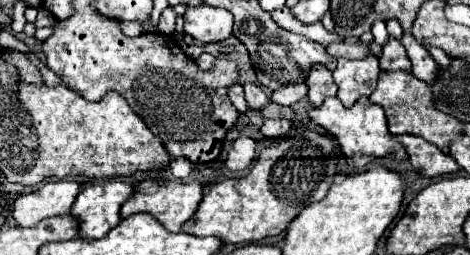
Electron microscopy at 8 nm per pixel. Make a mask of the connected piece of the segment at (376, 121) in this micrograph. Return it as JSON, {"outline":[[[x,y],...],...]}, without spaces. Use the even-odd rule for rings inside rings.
{"outline":[[[331,96],[331,98],[325,98],[325,102],[319,108],[311,106],[307,114],[315,124],[323,126],[333,138],[337,138],[343,154],[347,156],[347,162],[355,168],[367,164],[371,158],[383,158],[383,156],[393,156],[395,160],[407,158],[407,152],[403,150],[403,146],[399,146],[399,142],[395,142],[387,130],[383,108],[369,102],[367,96],[361,96],[351,108],[343,106],[339,98]]]}

